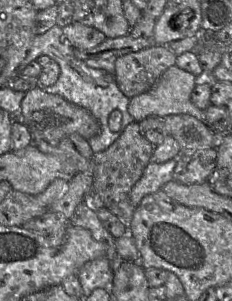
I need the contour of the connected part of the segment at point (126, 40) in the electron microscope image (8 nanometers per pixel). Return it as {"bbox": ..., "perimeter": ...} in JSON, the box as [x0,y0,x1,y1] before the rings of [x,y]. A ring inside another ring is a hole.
{"bbox":[74,34,155,61],"perimeter":[[[127,34],[117,38],[106,38],[101,44],[88,50],[74,49],[74,56],[82,61],[101,59],[108,56],[115,57],[116,60],[120,56],[137,52],[151,45],[155,45],[153,40],[134,38]]]}

